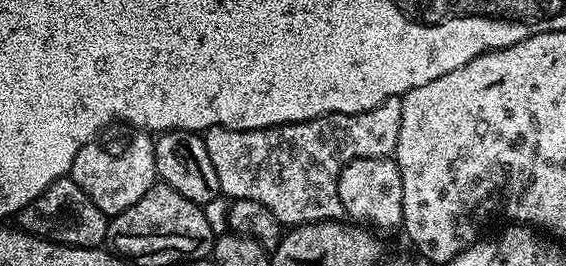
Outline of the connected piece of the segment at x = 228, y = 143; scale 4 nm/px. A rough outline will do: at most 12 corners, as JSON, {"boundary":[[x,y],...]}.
{"boundary":[[402,103],[202,136],[228,199],[345,216],[340,173],[392,157]]}

